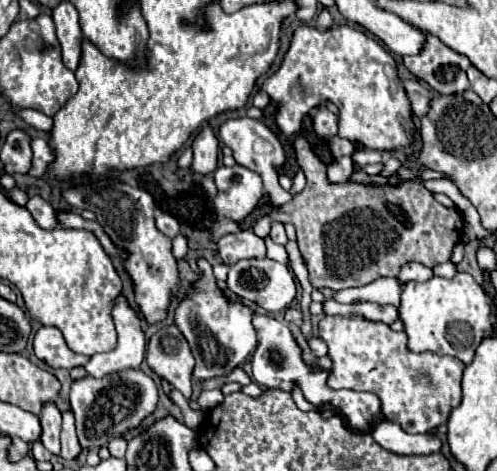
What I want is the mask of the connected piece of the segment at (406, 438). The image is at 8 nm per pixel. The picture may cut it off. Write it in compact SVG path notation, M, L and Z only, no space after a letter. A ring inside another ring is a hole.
M376 419L370 427L370 435L380 447L398 455L430 455L442 447L440 439L434 433L412 435L406 433L398 423L386 419Z

